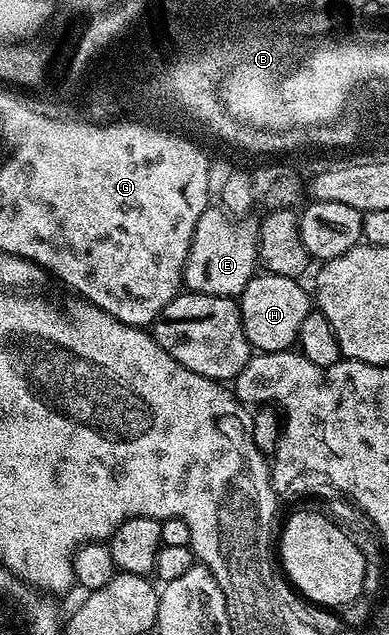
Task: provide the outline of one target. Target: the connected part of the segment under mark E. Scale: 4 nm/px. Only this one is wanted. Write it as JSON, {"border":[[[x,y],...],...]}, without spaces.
{"border":[[[210,205],[195,225],[191,249],[185,262],[183,287],[195,295],[228,295],[240,297],[247,281],[251,281],[259,267],[257,258],[257,228],[252,218],[234,219],[220,206]]]}

